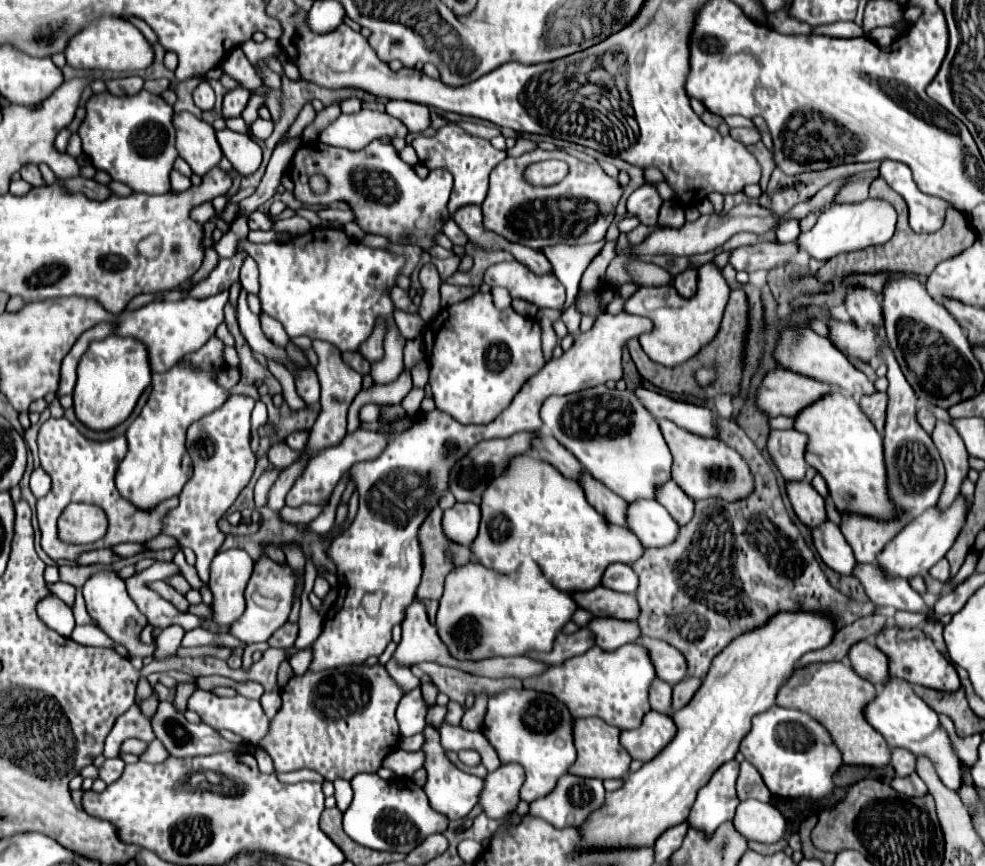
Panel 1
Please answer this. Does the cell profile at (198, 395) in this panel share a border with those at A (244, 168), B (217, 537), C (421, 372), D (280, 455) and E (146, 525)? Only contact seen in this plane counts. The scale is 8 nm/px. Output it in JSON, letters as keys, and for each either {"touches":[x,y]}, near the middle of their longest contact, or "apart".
{"A":"apart","B":{"touches":[185,439]},"C":"apart","D":"apart","E":{"touches":[120,492]}}

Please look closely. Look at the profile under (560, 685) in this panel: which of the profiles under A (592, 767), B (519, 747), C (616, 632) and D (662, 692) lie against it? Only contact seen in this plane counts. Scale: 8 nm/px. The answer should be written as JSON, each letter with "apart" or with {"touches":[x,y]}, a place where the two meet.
{"A":{"touches":[600,719]},"B":{"touches":[551,695]},"C":{"touches":[614,648]},"D":{"touches":[648,692]}}

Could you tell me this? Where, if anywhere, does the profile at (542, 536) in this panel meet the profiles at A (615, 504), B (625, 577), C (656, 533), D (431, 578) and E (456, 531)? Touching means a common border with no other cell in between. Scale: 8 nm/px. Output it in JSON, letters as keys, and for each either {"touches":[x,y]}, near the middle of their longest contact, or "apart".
{"A":{"touches":[596,510]},"B":{"touches":[609,565]},"C":{"touches":[636,536]},"D":{"touches":[471,553]},"E":{"touches":[478,526]}}

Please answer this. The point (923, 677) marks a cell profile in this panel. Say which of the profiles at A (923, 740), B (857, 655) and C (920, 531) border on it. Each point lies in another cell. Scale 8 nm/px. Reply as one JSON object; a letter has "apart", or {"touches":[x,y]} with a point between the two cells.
{"A":{"touches":[902,679]},"B":{"touches":[884,655]},"C":"apart"}

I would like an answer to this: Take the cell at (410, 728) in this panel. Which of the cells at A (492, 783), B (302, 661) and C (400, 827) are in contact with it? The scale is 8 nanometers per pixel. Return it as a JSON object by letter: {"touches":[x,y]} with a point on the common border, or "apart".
{"A":"apart","B":"apart","C":"apart"}

